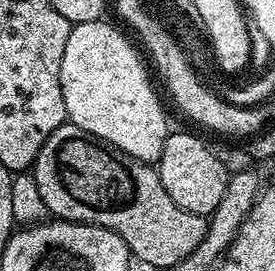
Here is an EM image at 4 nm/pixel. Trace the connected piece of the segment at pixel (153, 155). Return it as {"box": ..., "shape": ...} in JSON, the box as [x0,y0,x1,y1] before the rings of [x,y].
{"box":[61,19,169,162],"shape":[[[98,19],[76,24],[69,34],[69,42],[65,42],[65,54],[61,58],[61,94],[65,98],[67,119],[70,123],[81,126],[81,130],[93,134],[95,139],[112,144],[134,160],[157,162],[169,135],[163,104],[159,101],[134,46],[113,25],[103,23],[102,19]]]}

